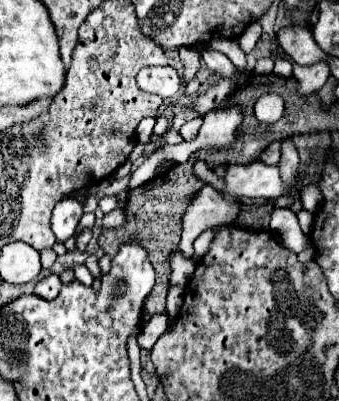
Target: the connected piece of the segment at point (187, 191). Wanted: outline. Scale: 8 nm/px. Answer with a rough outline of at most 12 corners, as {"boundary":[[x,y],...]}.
{"boundary":[[189,162],[129,190],[127,224],[99,246],[139,240],[157,272],[145,312],[165,312],[181,218],[205,186]]}

